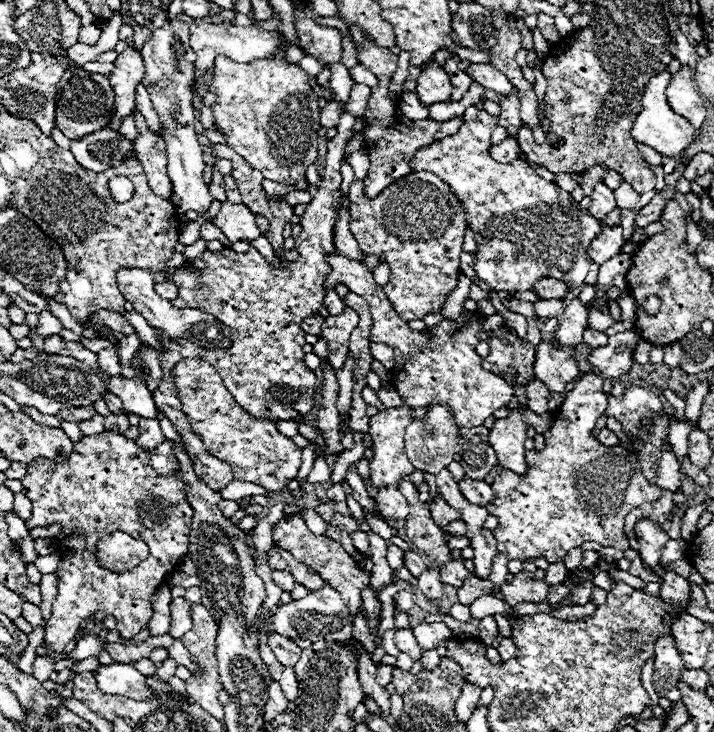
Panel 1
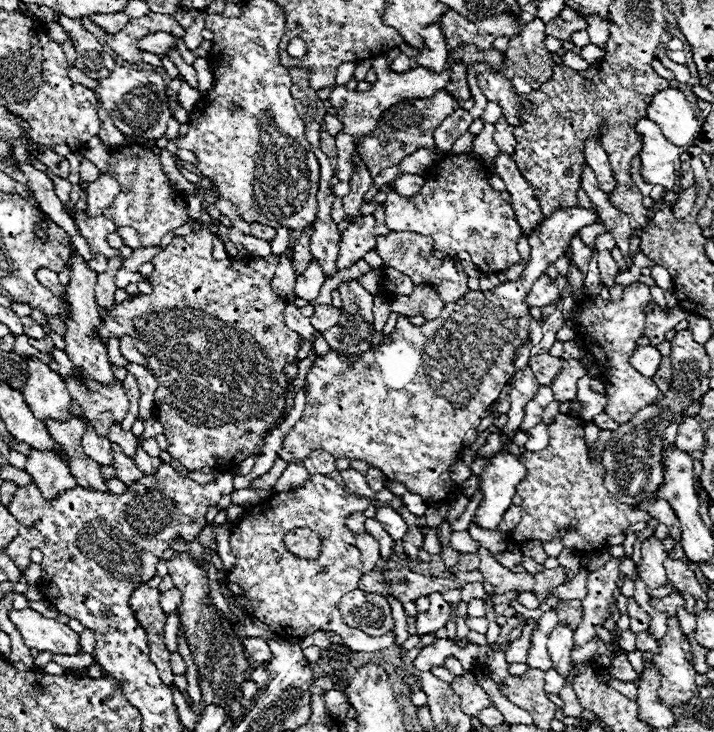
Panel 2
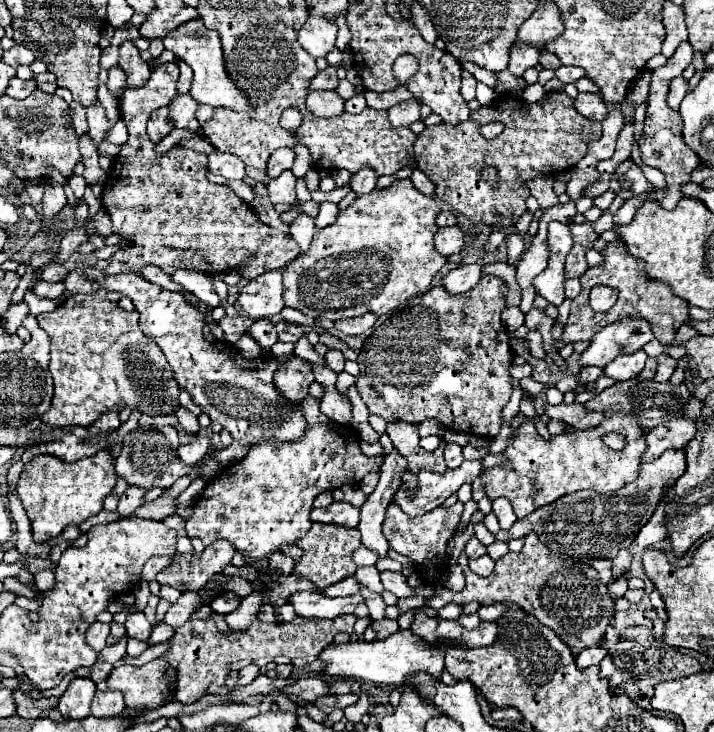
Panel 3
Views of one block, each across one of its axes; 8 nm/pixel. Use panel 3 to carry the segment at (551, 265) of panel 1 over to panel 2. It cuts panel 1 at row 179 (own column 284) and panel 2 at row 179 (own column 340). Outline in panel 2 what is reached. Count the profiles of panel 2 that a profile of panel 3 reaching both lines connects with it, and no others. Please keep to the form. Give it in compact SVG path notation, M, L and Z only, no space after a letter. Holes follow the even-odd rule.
M470 154L446 156L428 174L422 190L410 198L388 194L384 202L386 226L390 230L418 232L432 238L432 246L444 254L468 252L472 262L483 273L496 273L520 260L516 242L520 226L516 222L512 206L508 206L498 192L494 192L486 180L488 170Z

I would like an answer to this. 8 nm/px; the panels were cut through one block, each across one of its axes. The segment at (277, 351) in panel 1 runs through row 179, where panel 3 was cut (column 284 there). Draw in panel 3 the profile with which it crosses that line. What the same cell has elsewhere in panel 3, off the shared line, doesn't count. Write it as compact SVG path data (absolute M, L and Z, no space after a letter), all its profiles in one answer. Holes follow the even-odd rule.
M280 320L280 322L276 324L276 330L278 330L278 338L280 338L282 342L298 342L298 340L304 336L302 326L290 324L290 322L284 322L284 320Z

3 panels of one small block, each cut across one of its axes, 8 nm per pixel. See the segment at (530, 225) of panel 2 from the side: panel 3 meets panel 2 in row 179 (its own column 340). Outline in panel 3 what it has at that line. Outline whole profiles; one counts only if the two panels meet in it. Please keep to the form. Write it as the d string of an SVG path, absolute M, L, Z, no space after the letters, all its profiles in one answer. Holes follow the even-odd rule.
M332 502L326 508L312 508L310 512L312 522L324 524L342 524L342 526L358 526L360 508L352 506L350 502Z

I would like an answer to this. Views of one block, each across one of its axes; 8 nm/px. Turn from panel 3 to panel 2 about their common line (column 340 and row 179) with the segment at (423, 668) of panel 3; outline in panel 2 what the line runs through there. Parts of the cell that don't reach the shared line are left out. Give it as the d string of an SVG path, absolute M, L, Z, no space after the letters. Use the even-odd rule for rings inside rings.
M648 118L638 122L638 134L642 136L642 178L644 182L664 186L672 190L676 186L676 168L674 162L680 160L684 148L678 148L666 140L662 130Z

